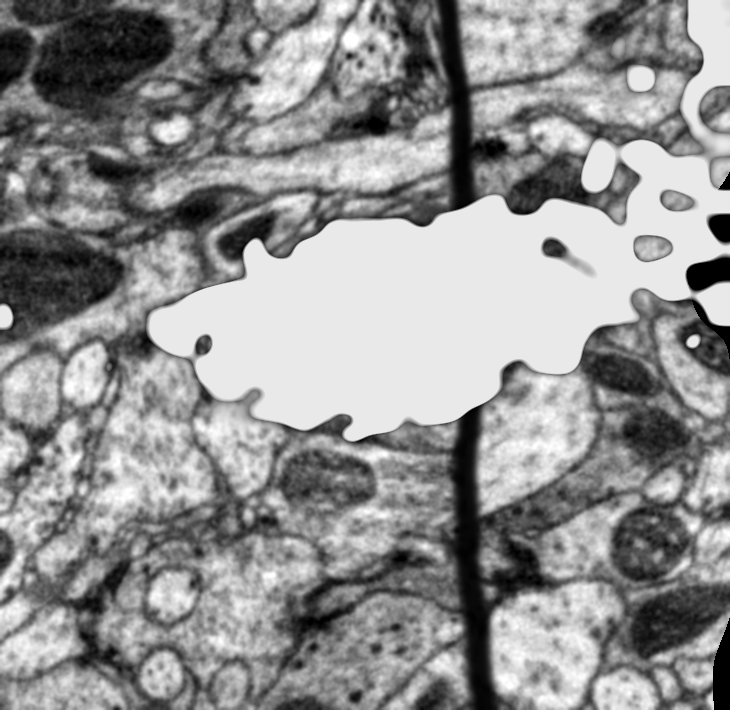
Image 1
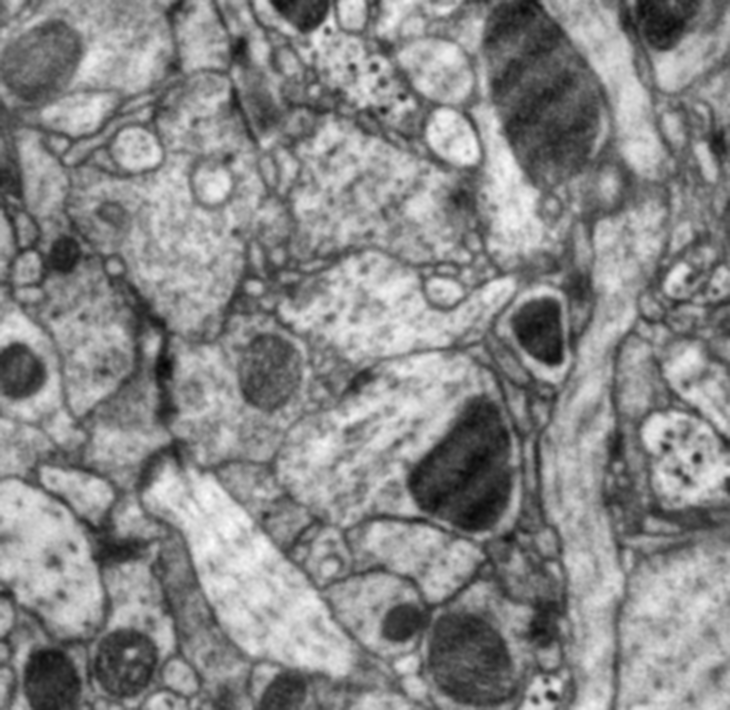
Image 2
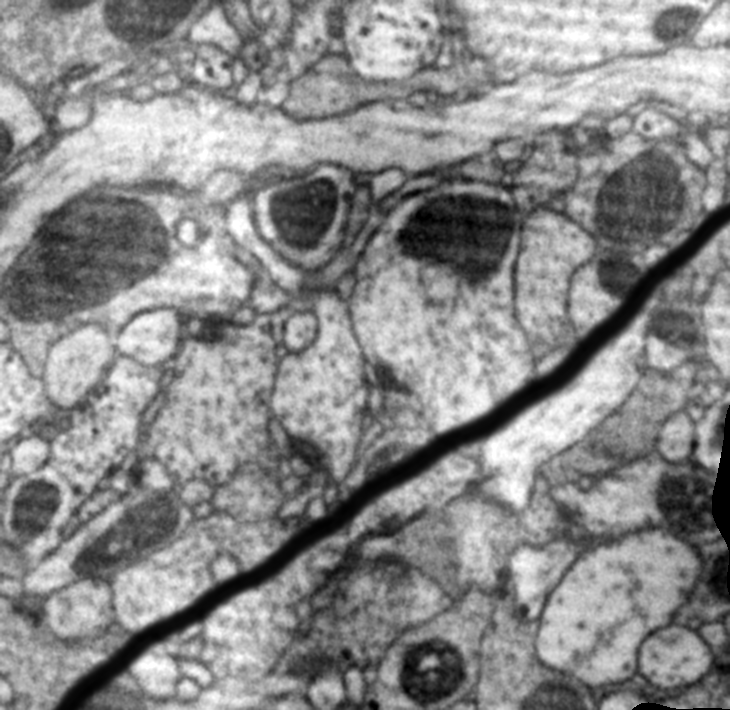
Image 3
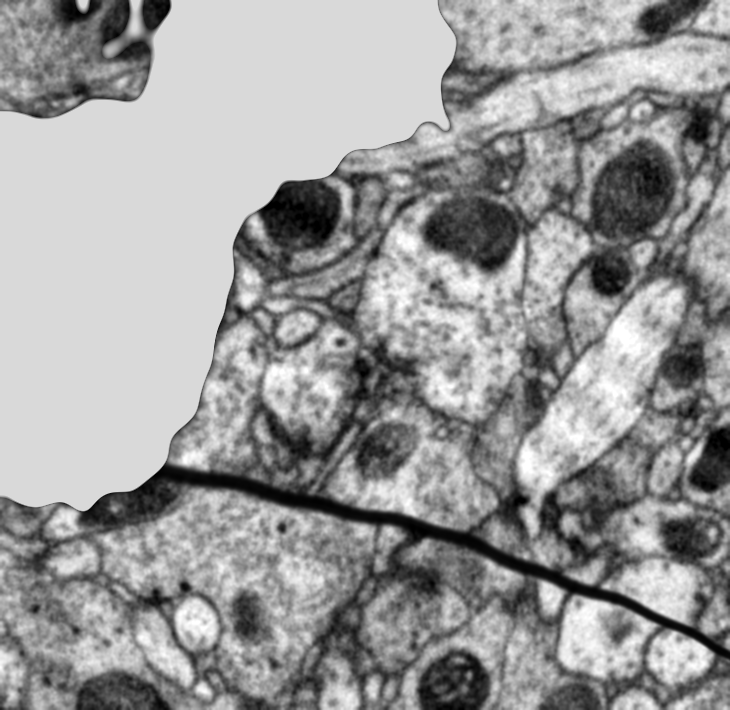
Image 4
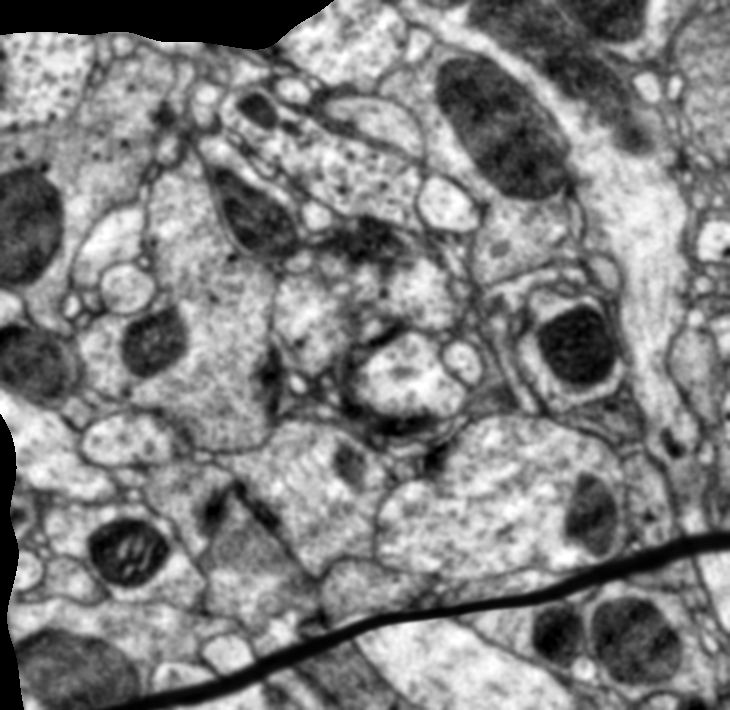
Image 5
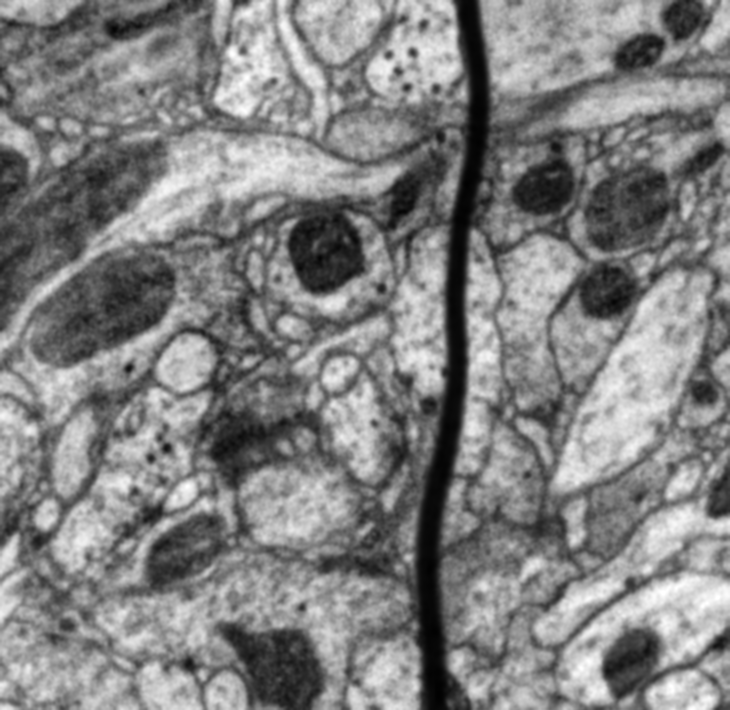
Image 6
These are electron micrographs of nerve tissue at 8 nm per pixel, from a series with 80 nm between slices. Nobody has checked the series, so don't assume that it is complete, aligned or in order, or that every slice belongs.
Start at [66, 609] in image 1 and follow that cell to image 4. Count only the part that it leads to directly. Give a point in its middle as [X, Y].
[79, 559]

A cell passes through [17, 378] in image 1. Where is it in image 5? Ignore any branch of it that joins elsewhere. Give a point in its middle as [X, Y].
[382, 121]

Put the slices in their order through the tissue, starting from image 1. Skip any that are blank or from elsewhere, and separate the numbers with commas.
1, 2, 3, 4, 5, 6

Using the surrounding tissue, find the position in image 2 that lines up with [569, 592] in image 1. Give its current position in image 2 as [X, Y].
[89, 581]

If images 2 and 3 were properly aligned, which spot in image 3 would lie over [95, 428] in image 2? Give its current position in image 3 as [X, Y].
[461, 581]

